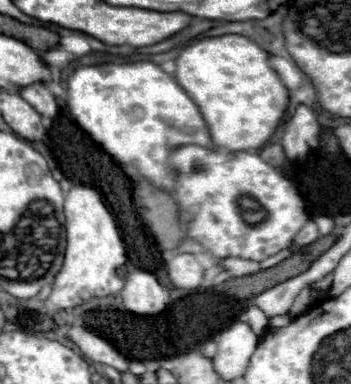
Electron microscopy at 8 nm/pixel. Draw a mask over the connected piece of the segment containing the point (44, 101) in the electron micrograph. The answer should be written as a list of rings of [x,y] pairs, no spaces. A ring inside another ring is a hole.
[[[31,84],[21,90],[21,96],[41,114],[47,118],[55,118],[59,114],[59,104],[53,94],[47,90],[45,84]]]

